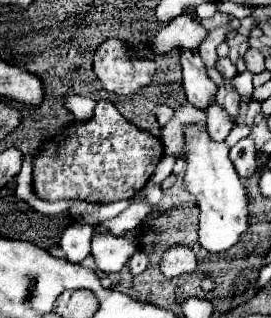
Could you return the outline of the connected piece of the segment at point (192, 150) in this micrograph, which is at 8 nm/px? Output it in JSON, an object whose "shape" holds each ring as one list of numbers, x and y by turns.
{"shape":[[199,123,185,125,183,131,185,147,181,151,181,159,187,161,187,171,183,177,183,185,195,195,195,201,201,209,199,213,199,245,207,251,227,251,233,247,241,233,249,227,249,199,243,187,243,181,237,177,237,171,229,159,229,145,225,141,211,141,207,127]]}

